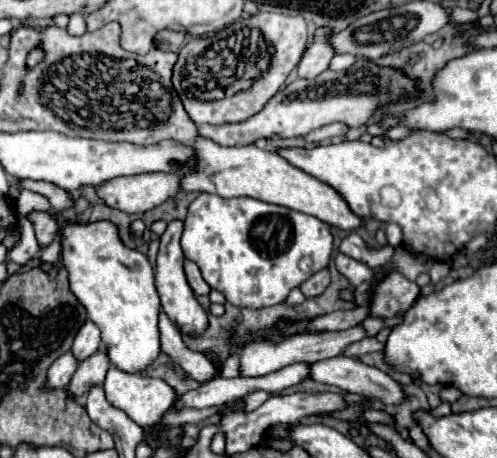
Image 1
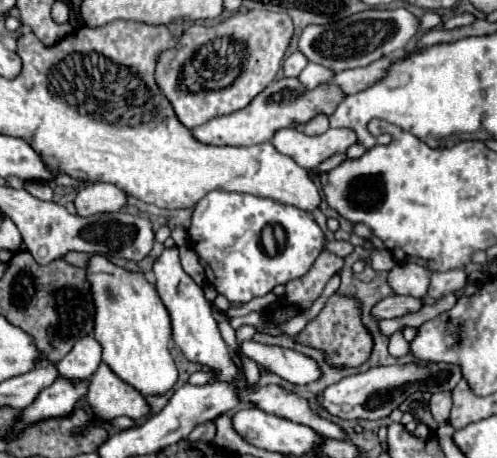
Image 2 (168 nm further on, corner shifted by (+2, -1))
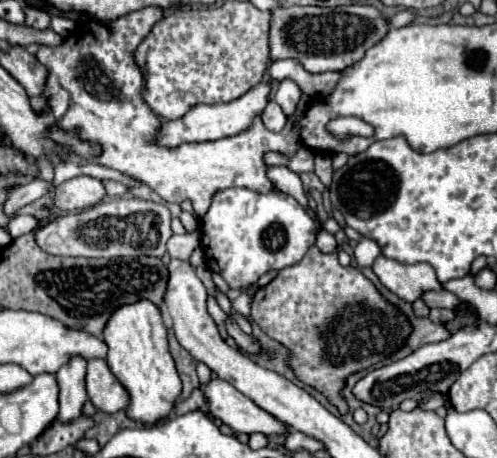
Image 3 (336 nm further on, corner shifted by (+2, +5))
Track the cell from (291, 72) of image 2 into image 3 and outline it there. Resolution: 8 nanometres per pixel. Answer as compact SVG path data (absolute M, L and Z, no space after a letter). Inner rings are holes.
M284 79L278 83L278 91L274 95L274 101L282 107L282 111L286 115L292 115L294 113L294 105L298 103L300 99L300 87L292 81L292 79Z

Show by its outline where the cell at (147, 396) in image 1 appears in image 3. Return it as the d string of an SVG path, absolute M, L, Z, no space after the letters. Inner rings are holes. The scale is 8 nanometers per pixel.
M90 359L86 373L88 399L98 411L116 413L130 405L130 395L126 387L112 375L104 359Z

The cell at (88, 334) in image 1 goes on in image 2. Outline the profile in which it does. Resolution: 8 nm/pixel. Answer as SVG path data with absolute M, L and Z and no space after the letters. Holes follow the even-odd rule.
M86 335L72 347L72 351L62 361L56 363L56 369L64 379L88 381L102 361L100 355L102 355L100 343L94 339L94 335Z

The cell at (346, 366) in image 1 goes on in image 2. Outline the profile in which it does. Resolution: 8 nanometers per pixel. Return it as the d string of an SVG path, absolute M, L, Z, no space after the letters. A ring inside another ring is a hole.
M242 341L240 349L246 357L256 361L260 367L266 371L272 371L280 375L282 379L294 383L294 385L306 385L312 383L320 377L320 371L316 363L292 349L282 349L282 347L272 347L256 341Z

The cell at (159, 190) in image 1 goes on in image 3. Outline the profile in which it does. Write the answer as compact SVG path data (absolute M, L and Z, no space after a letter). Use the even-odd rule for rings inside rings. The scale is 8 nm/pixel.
M74 177L56 187L56 201L54 207L62 211L76 211L86 209L106 199L106 187L102 181L94 177Z

